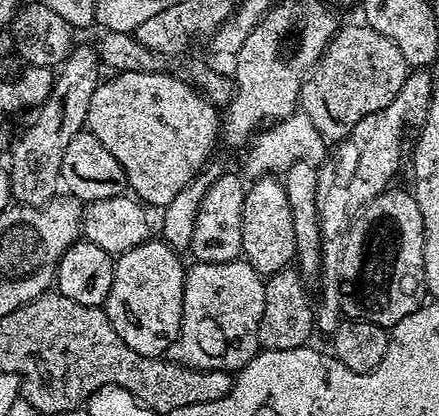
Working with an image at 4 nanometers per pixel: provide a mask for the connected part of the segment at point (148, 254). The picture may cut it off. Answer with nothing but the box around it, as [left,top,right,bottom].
[104,238,186,358]

